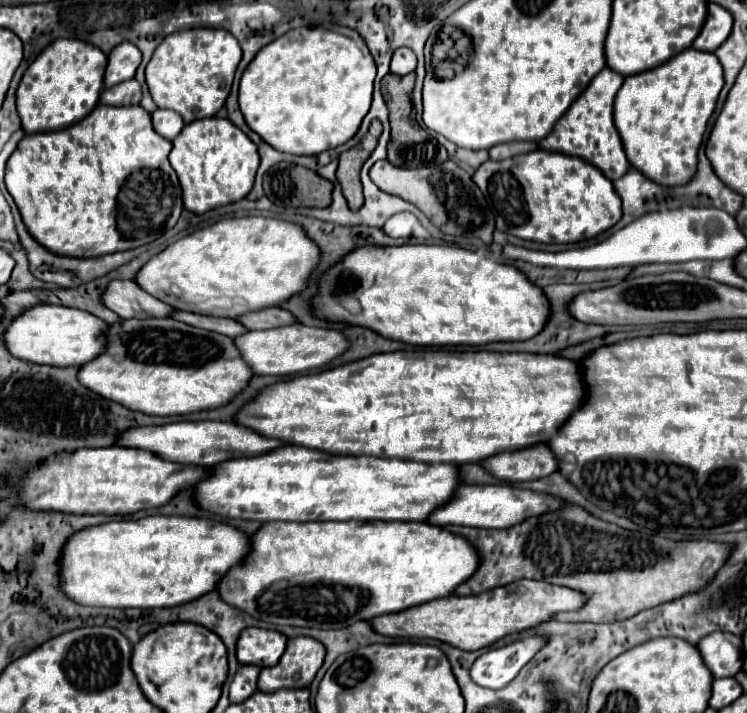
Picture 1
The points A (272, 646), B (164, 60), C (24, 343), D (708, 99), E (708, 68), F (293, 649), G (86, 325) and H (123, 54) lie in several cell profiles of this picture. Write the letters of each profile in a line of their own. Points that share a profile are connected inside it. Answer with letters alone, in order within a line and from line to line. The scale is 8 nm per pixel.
A
B
C G
D E
F
H

